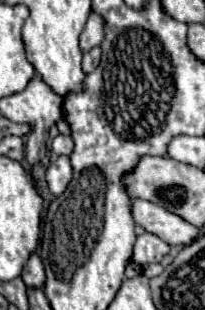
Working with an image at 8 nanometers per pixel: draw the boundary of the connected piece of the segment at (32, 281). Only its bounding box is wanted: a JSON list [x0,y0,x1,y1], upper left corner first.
[21,253,45,287]

